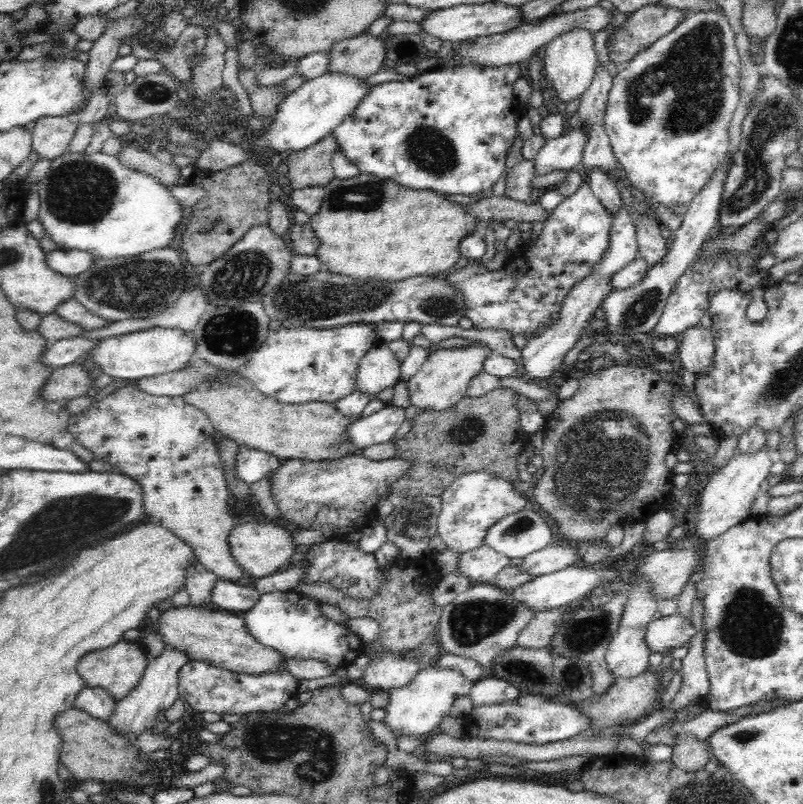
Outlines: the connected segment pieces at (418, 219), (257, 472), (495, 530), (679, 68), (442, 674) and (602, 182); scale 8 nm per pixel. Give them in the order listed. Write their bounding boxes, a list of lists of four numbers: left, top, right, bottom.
[[307,174,475,282],[236,444,270,484],[481,504,552,564],[605,11,740,208],[381,666,475,738],[588,168,621,219]]

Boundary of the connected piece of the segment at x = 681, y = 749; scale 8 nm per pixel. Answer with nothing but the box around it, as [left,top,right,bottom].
[671,736,713,772]

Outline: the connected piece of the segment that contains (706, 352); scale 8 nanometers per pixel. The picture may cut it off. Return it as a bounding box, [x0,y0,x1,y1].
[677,322,713,376]

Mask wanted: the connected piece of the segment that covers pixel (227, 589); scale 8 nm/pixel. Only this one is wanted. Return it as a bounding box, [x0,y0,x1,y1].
[208,579,260,612]

